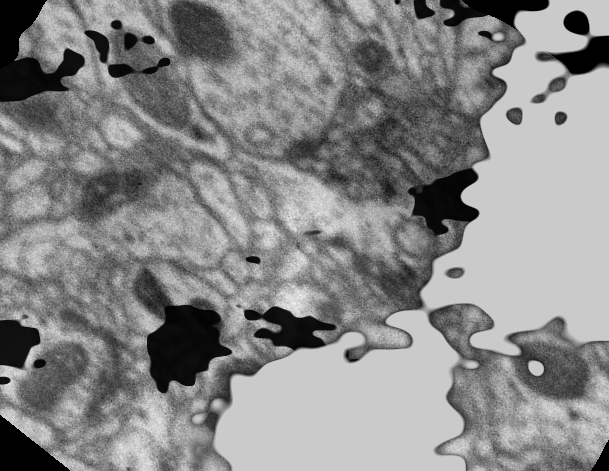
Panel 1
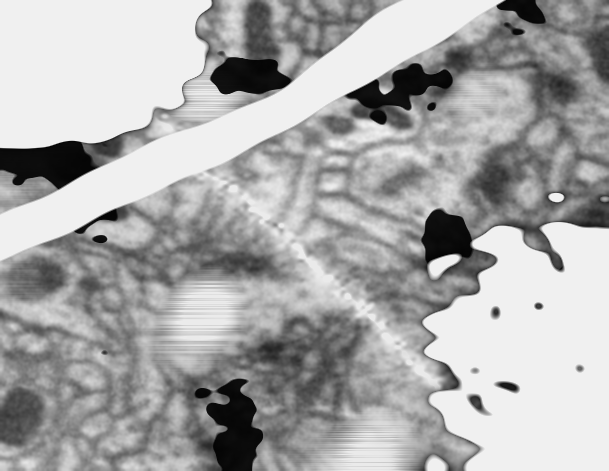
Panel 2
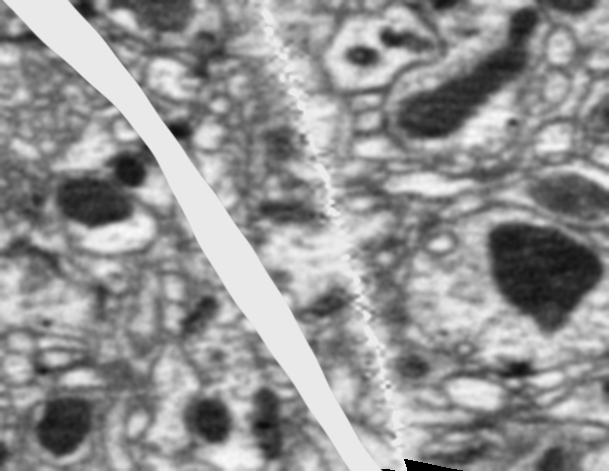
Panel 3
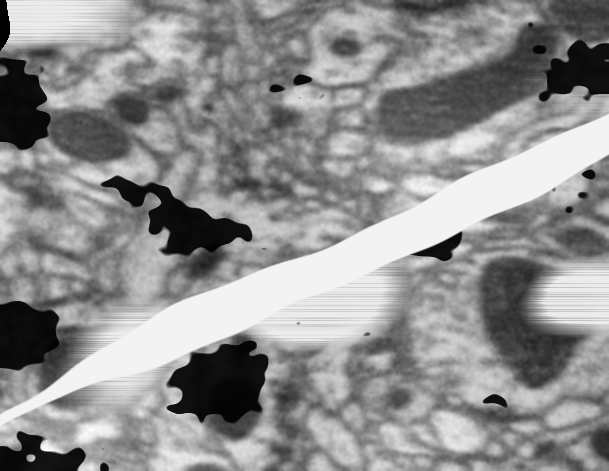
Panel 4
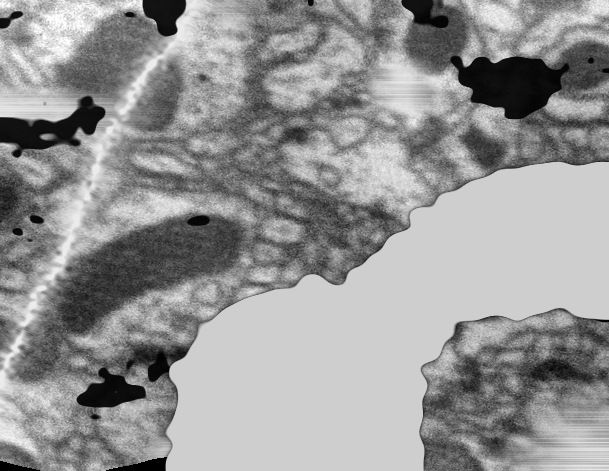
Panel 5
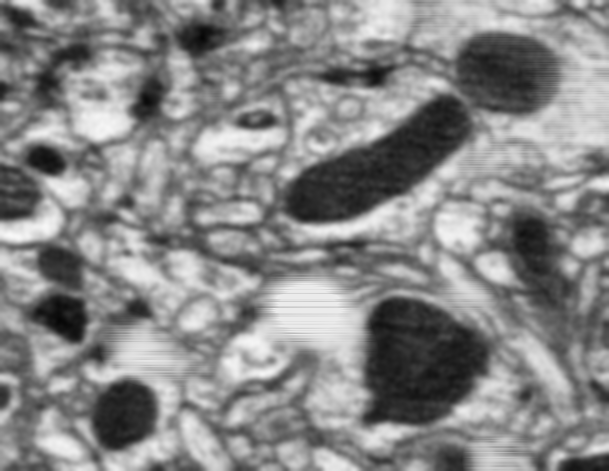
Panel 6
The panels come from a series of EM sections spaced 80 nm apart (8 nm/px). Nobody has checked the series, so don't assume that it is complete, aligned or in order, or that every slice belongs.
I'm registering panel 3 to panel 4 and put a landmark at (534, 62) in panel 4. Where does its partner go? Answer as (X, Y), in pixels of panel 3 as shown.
(519, 45)

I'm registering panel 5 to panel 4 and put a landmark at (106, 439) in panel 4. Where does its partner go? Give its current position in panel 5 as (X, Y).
(564, 6)

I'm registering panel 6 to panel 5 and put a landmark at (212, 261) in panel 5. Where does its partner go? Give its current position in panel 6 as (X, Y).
(321, 173)

